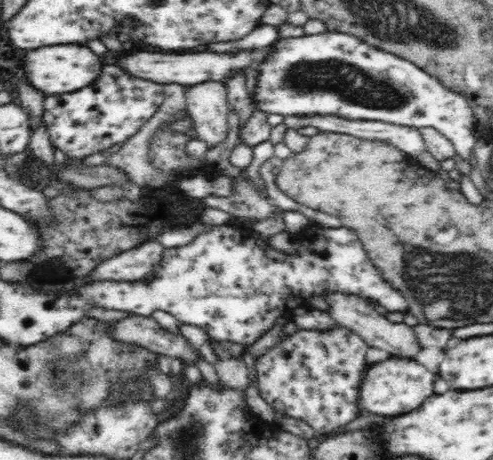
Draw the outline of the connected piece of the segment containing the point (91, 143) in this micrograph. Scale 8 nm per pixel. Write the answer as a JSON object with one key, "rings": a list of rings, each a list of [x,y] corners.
{"rings":[[[107,65],[107,67],[103,67],[103,73],[99,73],[97,83],[93,83],[91,87],[79,89],[75,93],[61,93],[55,94],[53,97],[45,97],[42,123],[45,131],[49,134],[53,147],[61,149],[66,157],[84,160],[89,155],[109,149],[111,145],[123,145],[159,111],[163,101],[165,101],[165,95],[162,83],[135,77],[119,65]]]}

